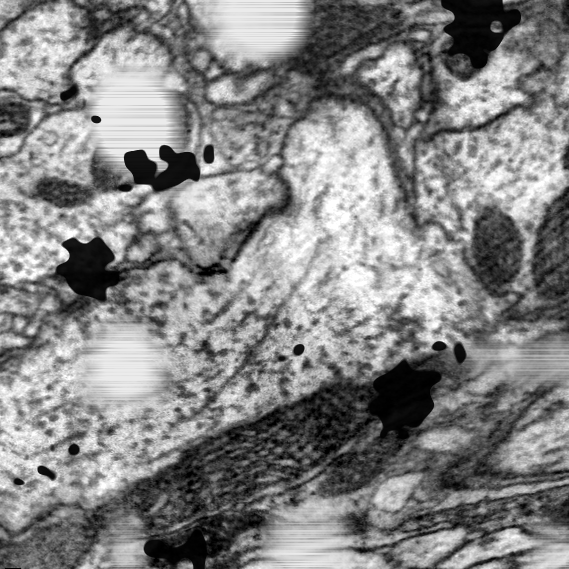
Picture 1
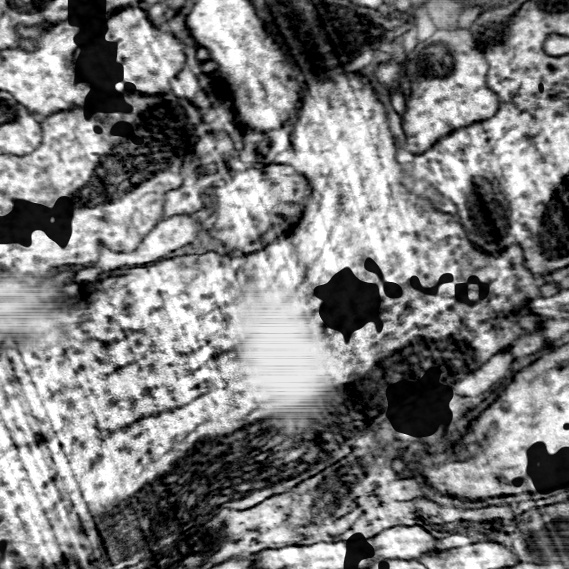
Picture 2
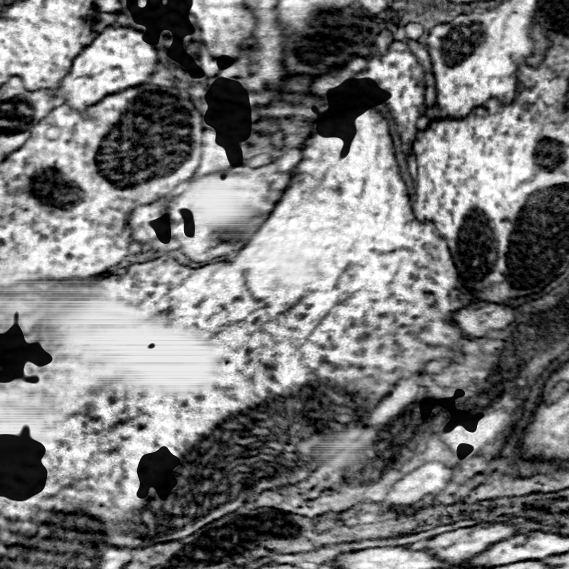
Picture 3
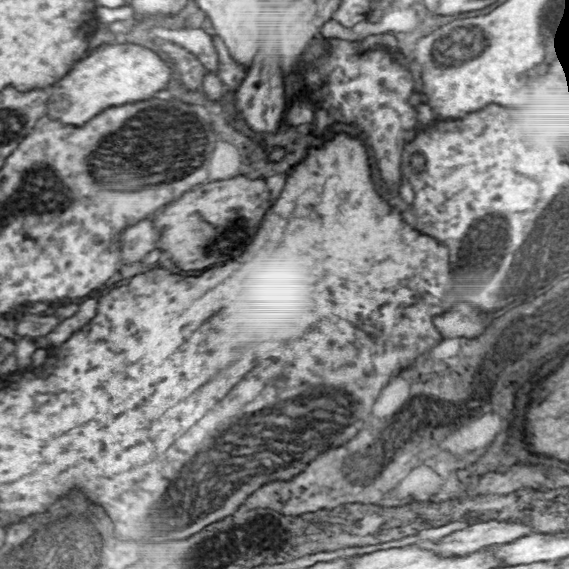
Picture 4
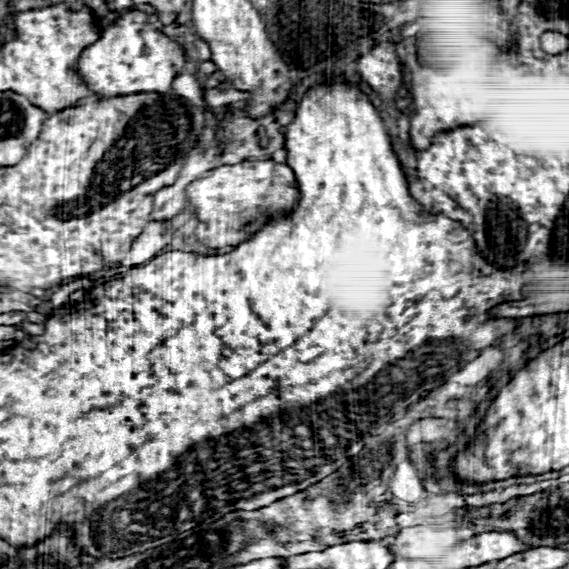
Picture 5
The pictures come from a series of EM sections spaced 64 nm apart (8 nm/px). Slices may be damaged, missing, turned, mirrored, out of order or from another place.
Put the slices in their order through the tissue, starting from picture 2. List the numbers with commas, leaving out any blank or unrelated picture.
2, 5, 1, 3, 4

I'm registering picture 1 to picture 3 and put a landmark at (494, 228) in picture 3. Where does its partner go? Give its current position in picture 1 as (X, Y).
(516, 235)

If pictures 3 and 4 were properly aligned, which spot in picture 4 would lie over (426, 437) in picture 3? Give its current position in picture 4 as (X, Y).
(418, 439)

